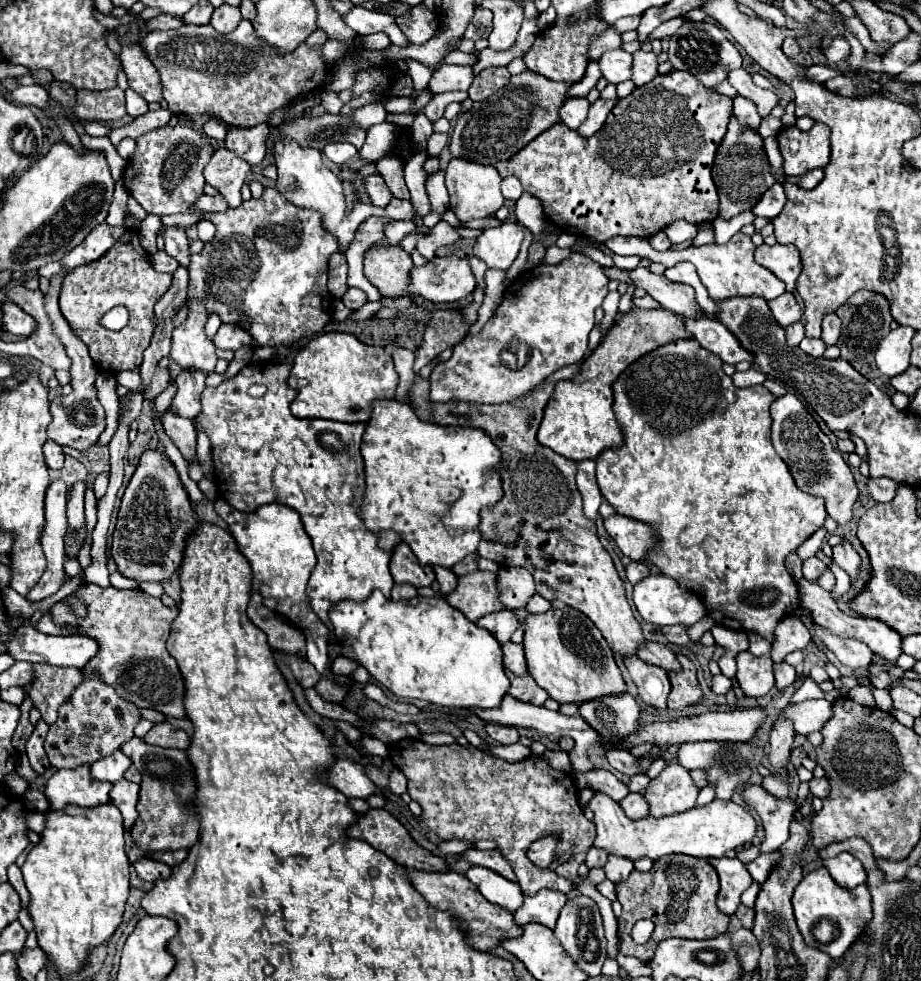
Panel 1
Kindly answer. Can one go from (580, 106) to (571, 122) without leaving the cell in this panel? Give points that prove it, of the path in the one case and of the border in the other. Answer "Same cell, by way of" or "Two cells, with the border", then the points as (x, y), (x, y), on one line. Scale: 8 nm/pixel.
Same cell, by way of (577, 114)

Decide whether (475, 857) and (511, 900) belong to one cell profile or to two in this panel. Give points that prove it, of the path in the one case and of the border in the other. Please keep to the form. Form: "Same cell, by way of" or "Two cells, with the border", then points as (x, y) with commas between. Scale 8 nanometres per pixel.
Two cells, with the border (471, 865), (490, 868), (490, 870), (495, 870), (496, 872), (498, 872), (500, 876), (504, 876), (504, 878), (507, 878), (508, 880), (518, 883)

